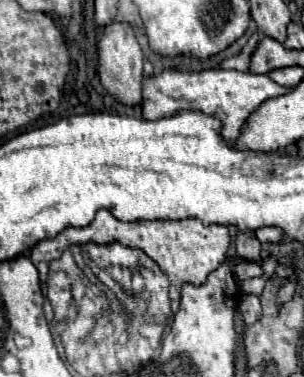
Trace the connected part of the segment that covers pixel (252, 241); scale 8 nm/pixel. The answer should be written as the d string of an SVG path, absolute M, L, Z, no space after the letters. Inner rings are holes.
M241 232L235 240L237 244L237 254L247 260L247 262L255 262L255 264L261 264L263 258L261 258L261 242L245 232Z

